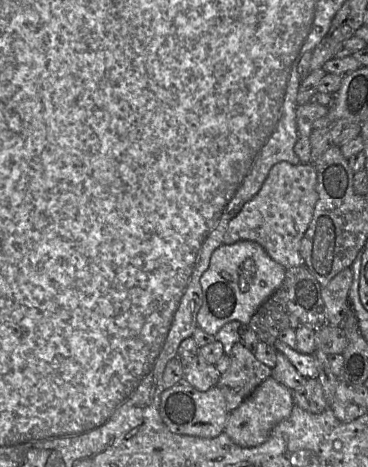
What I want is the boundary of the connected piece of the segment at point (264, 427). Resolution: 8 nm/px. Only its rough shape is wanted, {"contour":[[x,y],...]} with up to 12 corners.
{"contour":[[271,376],[229,412],[224,432],[257,447],[290,416],[293,391]]}

